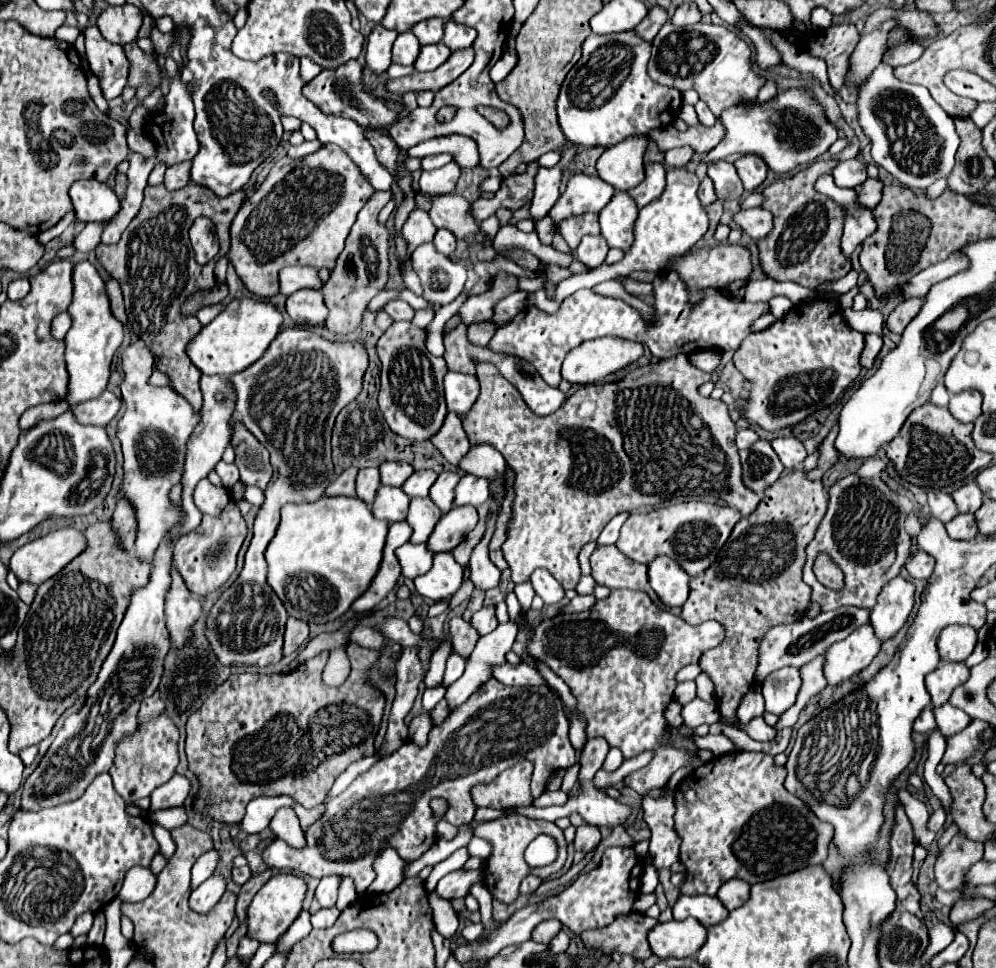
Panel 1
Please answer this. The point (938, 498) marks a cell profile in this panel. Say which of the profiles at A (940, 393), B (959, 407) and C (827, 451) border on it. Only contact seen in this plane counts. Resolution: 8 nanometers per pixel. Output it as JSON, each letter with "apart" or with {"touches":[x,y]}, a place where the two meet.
{"A":"apart","B":"apart","C":"apart"}

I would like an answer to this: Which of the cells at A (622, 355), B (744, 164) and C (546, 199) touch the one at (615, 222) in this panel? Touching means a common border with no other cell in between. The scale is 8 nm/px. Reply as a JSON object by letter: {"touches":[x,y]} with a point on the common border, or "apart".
{"A":"apart","B":"apart","C":"apart"}

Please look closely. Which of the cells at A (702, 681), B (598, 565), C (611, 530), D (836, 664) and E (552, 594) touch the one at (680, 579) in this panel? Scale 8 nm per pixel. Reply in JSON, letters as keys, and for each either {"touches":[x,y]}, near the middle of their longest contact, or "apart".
{"A":"apart","B":{"touches":[647,574]},"C":"apart","D":"apart","E":"apart"}

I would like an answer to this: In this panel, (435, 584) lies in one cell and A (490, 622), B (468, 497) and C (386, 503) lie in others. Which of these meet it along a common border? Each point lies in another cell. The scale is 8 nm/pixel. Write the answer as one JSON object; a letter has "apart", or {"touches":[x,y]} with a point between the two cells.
{"A":"apart","B":"apart","C":"apart"}

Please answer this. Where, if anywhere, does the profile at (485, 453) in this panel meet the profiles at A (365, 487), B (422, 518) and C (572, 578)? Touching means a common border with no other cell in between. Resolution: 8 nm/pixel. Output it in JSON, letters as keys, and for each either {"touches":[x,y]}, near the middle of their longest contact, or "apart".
{"A":"apart","B":"apart","C":{"touches":[493,447]}}

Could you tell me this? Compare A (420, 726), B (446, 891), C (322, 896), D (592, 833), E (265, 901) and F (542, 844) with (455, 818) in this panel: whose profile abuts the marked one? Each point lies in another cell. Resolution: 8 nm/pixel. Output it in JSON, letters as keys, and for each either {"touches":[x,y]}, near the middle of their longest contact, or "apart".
{"A":{"touches":[426,739]},"B":"apart","C":{"touches":[327,875]},"D":"apart","E":{"touches":[295,872]},"F":"apart"}

